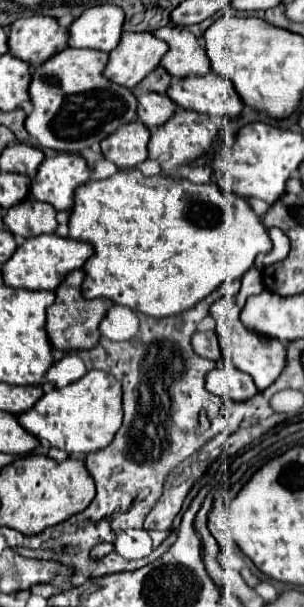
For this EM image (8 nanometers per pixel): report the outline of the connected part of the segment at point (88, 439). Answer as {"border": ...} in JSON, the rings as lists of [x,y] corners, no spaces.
{"border":[[[91,370],[69,386],[53,388],[51,392],[43,394],[35,406],[19,414],[17,420],[35,438],[43,438],[51,446],[67,450],[73,456],[105,448],[121,428],[121,410],[121,384],[103,370]]]}

